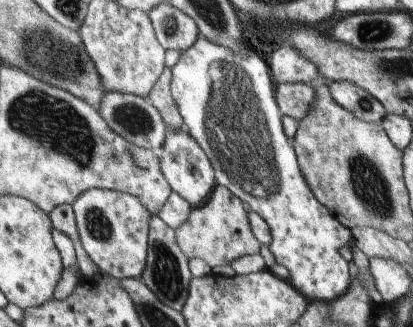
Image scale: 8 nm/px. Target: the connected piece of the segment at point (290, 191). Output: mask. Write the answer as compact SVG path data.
M197 36L195 42L181 52L170 71L169 88L182 118L183 129L207 156L213 168L215 185L225 186L248 210L267 223L271 234L267 248L275 264L281 264L289 272L289 284L307 301L330 302L341 296L347 290L349 277L348 262L339 254L339 250L351 246L350 229L339 224L307 188L299 172L294 148L287 142L287 136L281 128L282 114L275 102L266 62L249 48L229 50Z

